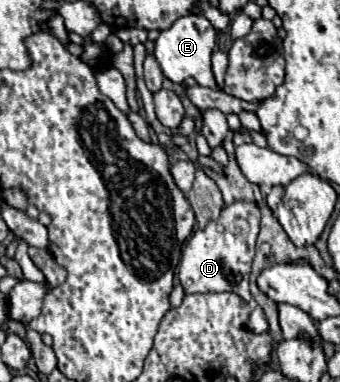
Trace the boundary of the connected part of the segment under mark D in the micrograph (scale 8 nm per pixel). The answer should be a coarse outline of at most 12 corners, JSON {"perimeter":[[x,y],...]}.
{"perimeter":[[232,203],[182,247],[184,295],[232,291],[248,277],[260,215]]}

